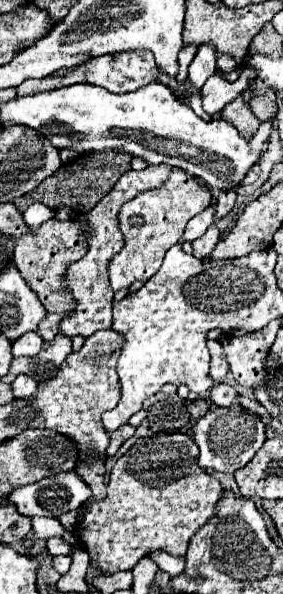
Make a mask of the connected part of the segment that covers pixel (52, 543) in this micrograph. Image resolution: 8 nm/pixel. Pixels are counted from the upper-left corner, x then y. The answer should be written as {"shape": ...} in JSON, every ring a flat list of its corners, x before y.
{"shape":[[53,537,47,540,47,549,52,556,71,555,73,547,62,537]]}

